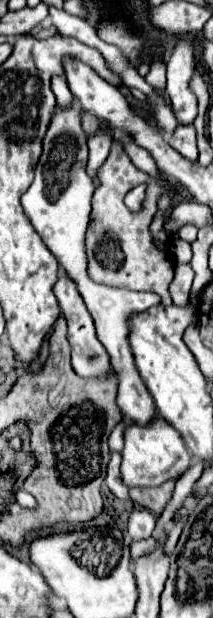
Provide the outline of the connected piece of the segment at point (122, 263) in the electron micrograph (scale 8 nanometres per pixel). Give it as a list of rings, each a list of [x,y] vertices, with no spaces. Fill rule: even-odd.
[[[113,144],[109,158],[97,172],[99,176],[99,188],[93,194],[93,212],[87,226],[87,262],[91,278],[99,284],[107,286],[119,286],[129,290],[143,290],[143,292],[155,292],[161,296],[161,304],[169,306],[169,284],[175,276],[175,262],[169,258],[169,248],[159,248],[153,240],[153,234],[149,230],[153,216],[157,211],[157,202],[162,194],[171,196],[171,186],[161,186],[157,178],[149,176],[147,172],[141,172],[127,156],[121,144]],[[147,182],[146,198],[143,208],[133,213],[125,206],[123,198],[127,196],[129,188],[135,188],[137,184]]]

